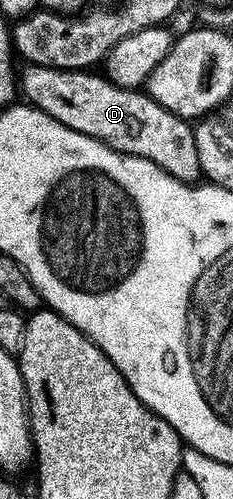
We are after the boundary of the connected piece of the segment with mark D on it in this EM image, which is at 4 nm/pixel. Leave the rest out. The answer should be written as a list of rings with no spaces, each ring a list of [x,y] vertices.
[[[26,64],[25,70],[19,73],[19,89],[24,100],[34,109],[41,109],[49,113],[59,123],[63,123],[71,131],[79,131],[83,135],[93,137],[120,153],[135,155],[143,159],[151,159],[165,173],[186,183],[197,183],[202,180],[203,174],[199,163],[199,154],[196,147],[194,126],[184,121],[179,115],[167,111],[155,99],[149,97],[148,92],[140,88],[121,89],[109,81],[108,77],[97,71],[82,71],[80,69],[52,69],[42,65]]]

